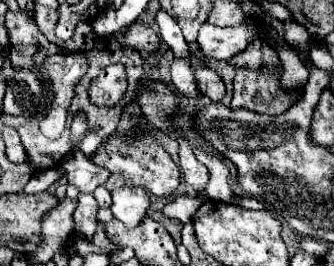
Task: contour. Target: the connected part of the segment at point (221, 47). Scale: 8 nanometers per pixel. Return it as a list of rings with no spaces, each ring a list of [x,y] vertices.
[[[241,23],[235,27],[215,27],[215,25],[201,25],[197,43],[203,55],[213,59],[231,59],[247,49],[251,39],[257,35],[251,23]]]

